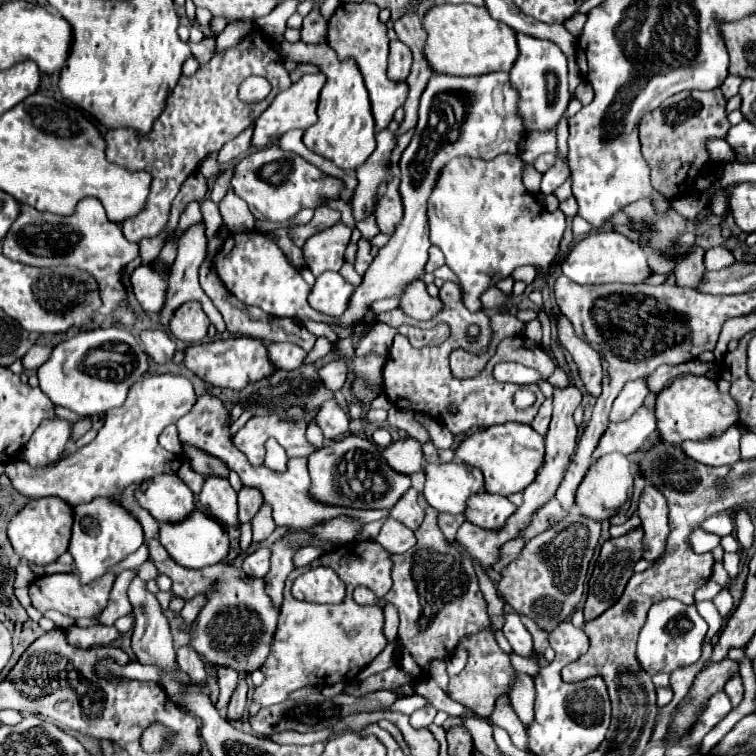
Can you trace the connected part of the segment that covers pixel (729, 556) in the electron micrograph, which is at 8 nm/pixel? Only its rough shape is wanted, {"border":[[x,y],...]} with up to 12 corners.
{"border":[[724,553],[724,567],[734,583],[738,553]]}

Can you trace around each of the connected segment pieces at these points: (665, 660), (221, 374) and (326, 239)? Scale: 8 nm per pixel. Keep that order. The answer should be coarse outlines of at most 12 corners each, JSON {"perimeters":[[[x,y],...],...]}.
{"perimeters":[[[676,599],[650,607],[638,661],[650,675],[692,665],[708,625]],[[252,337],[184,349],[184,365],[210,385],[244,389],[270,375]],[[338,223],[304,245],[304,259],[318,277],[340,271],[352,231]]]}

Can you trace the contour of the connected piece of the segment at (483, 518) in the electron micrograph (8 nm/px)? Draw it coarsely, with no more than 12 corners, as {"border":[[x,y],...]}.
{"border":[[476,493],[468,499],[466,521],[500,529],[516,511],[506,497]]}

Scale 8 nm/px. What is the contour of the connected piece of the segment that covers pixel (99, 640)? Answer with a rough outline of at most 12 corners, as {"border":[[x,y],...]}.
{"border":[[66,627],[80,647],[106,645],[120,633],[114,627]]}

